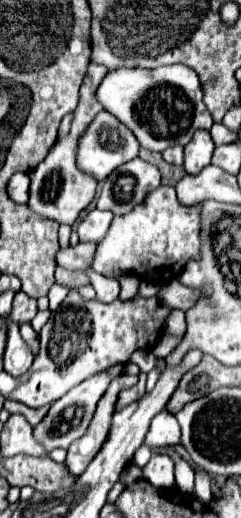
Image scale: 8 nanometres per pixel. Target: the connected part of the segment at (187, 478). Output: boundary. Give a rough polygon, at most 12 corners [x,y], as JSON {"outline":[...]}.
{"outline":[[175,457],[175,481],[183,493],[193,493],[193,469]]}

